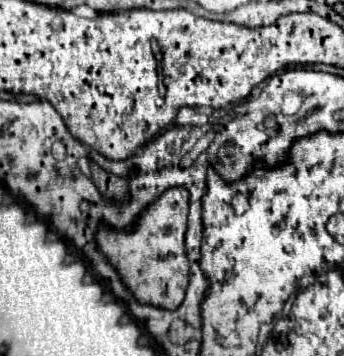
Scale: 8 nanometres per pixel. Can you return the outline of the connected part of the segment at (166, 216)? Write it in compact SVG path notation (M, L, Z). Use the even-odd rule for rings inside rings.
M182 186L168 188L146 212L142 212L132 232L98 232L98 250L118 268L122 282L142 304L176 310L188 288L188 260L184 254L184 232L190 194Z

